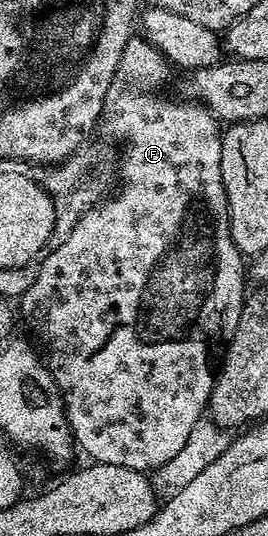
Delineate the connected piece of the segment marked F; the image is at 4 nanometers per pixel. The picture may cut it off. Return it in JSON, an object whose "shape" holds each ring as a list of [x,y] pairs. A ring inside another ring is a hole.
{"shape":[[[144,36],[129,37],[119,56],[115,76],[107,88],[105,109],[101,111],[99,119],[100,133],[105,133],[111,141],[125,146],[121,150],[121,166],[119,162],[121,187],[106,202],[98,201],[90,210],[85,211],[75,228],[71,228],[67,240],[57,242],[53,246],[54,250],[50,249],[40,259],[41,266],[36,267],[37,275],[31,288],[27,288],[27,292],[19,299],[20,317],[21,314],[25,317],[25,322],[33,329],[34,336],[41,341],[43,361],[65,402],[65,418],[69,421],[72,441],[81,445],[82,452],[89,457],[86,459],[103,464],[119,464],[119,468],[135,468],[142,472],[160,471],[161,466],[167,464],[167,460],[175,460],[175,455],[183,449],[183,444],[187,444],[191,428],[195,428],[195,424],[206,417],[215,381],[213,354],[224,355],[225,347],[228,346],[235,328],[239,328],[239,316],[247,297],[247,262],[235,240],[231,240],[229,231],[229,205],[221,175],[222,127],[219,125],[219,119],[206,106],[194,104],[192,101],[168,102],[157,94],[149,94],[168,80],[169,70],[171,71],[169,59],[163,57]],[[121,86],[126,86],[129,90],[138,90],[141,94],[121,94]]]}

